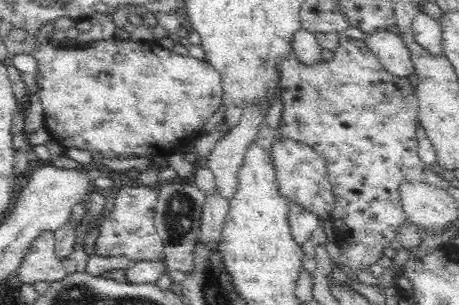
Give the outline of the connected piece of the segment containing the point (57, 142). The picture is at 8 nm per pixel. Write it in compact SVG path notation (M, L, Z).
M130 40L122 41L96 41L89 42L81 47L72 48L60 46L58 44L44 43L43 41L37 45L36 50L32 52L32 56L37 62L37 85L38 93L42 97L42 106L46 113L46 130L52 135L52 145L57 150L67 149L69 147L80 148L92 152L97 150L100 154L108 158L134 158L146 157L155 158L161 156L166 158L173 151L186 148L193 138L203 129L206 120L210 118L214 112L221 106L223 102L223 88L221 87L221 78L216 69L210 66L206 60L200 61L194 57L187 55L179 55L174 51L163 48L156 41L152 44L136 44Z

